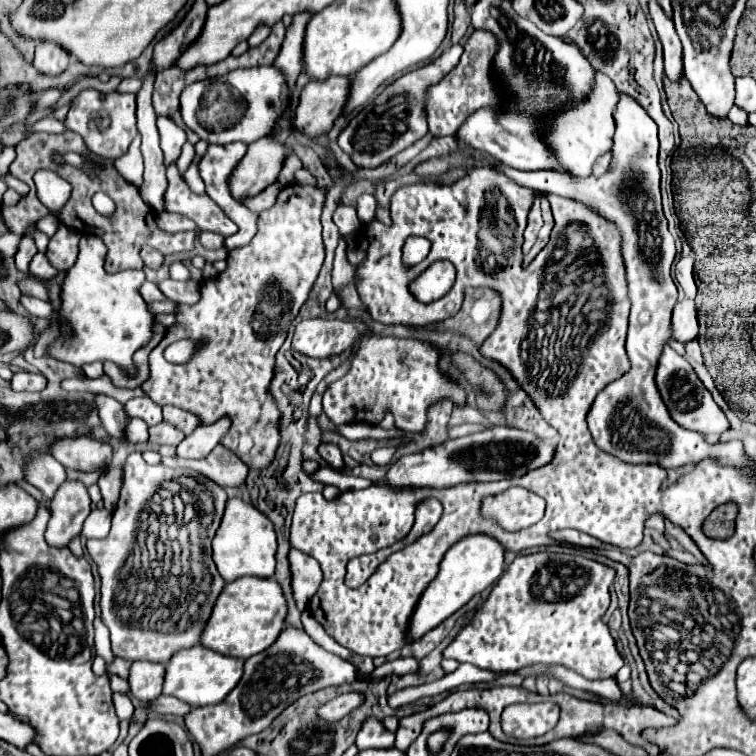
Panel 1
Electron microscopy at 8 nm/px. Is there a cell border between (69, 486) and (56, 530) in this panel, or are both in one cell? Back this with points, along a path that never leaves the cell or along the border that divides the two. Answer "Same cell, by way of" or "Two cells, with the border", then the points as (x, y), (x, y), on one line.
Same cell, by way of (57, 508)

